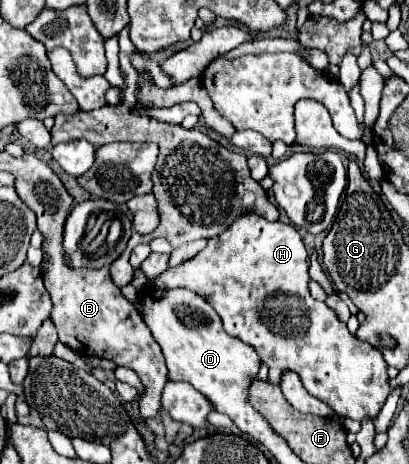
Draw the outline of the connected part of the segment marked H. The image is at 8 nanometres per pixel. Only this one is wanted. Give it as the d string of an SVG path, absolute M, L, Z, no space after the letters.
M245 213L243 217L237 217L219 237L209 239L207 247L199 255L179 267L169 267L167 273L159 275L151 285L157 289L187 287L207 299L207 303L217 309L223 319L225 331L255 347L261 361L269 367L269 383L279 385L283 371L295 371L303 387L331 405L337 415L359 421L375 417L389 395L387 363L383 361L381 351L351 335L347 325L337 319L331 307L311 297L307 269L307 249L295 227L281 221L271 223L257 213Z

